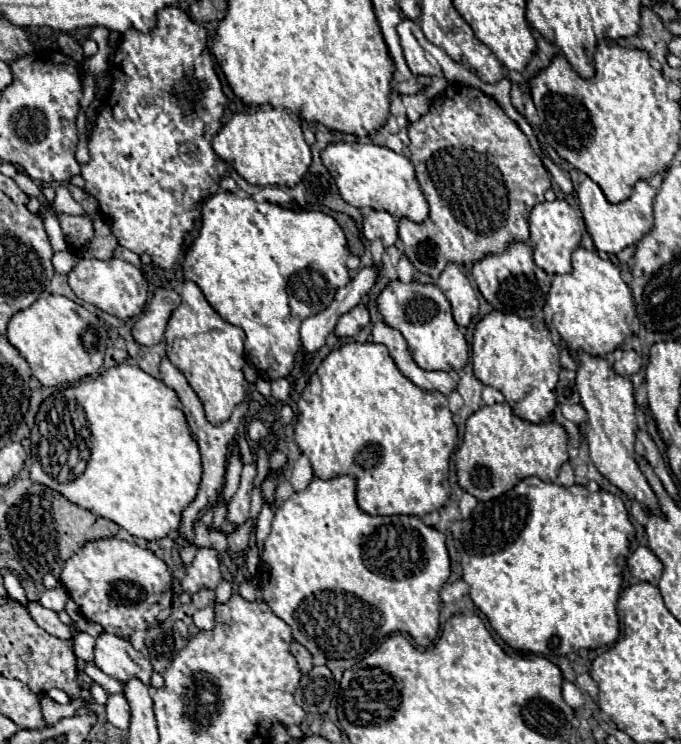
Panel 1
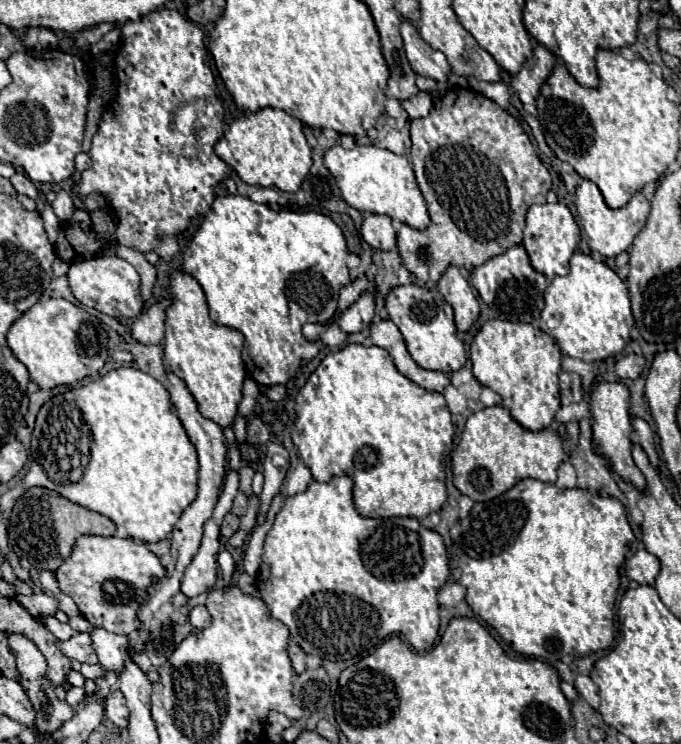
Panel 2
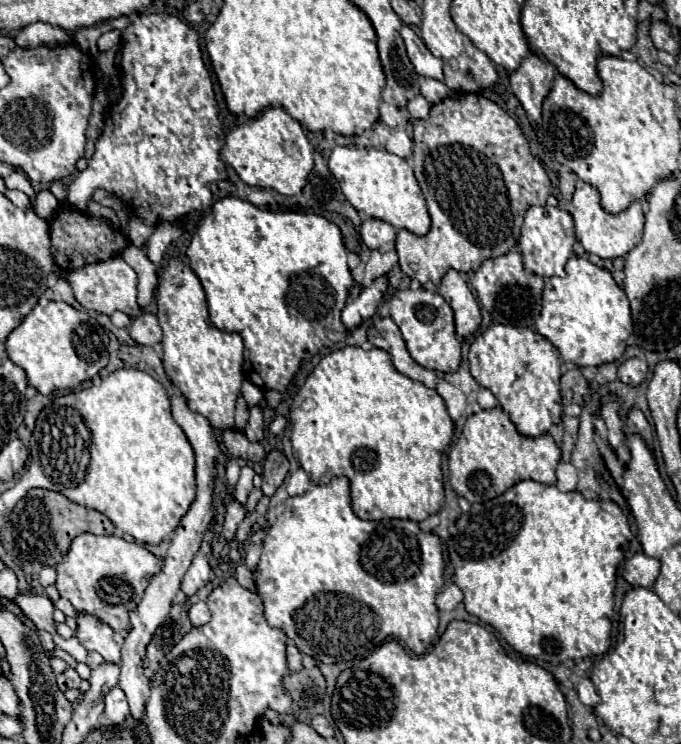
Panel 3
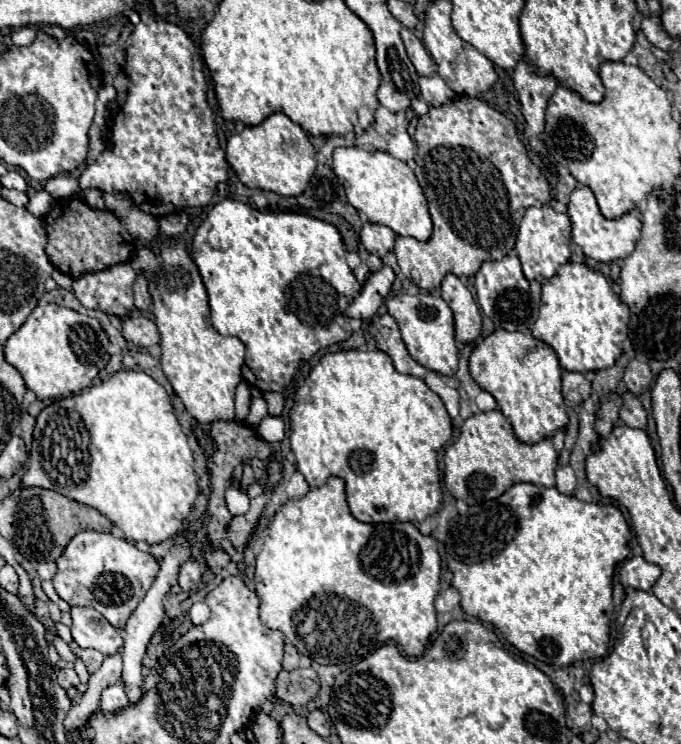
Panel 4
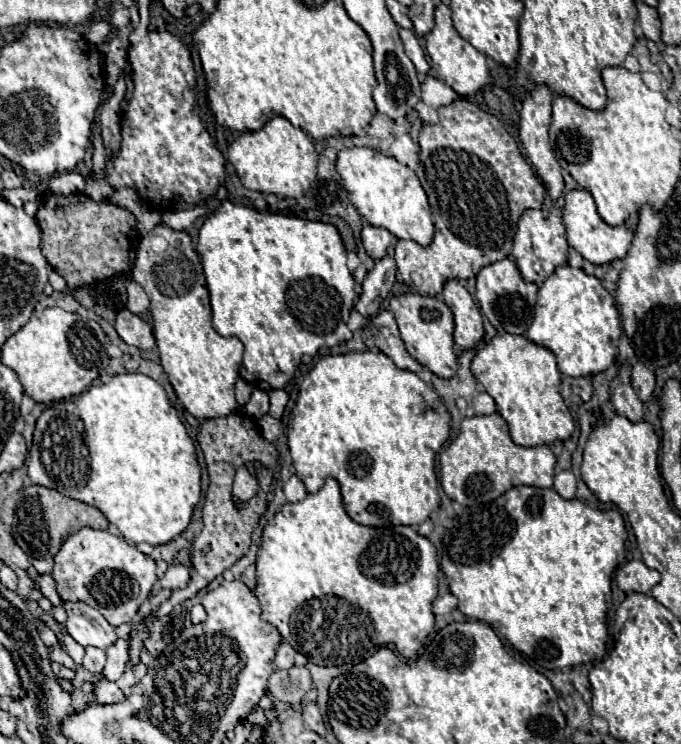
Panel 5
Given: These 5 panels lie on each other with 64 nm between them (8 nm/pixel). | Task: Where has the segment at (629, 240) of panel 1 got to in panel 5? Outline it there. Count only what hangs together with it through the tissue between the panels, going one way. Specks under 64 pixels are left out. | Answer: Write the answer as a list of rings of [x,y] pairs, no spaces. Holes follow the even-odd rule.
[[[576,188],[576,190],[570,190],[566,196],[564,196],[566,204],[562,208],[562,220],[564,220],[564,226],[566,226],[566,238],[568,238],[568,244],[588,262],[596,264],[596,266],[602,266],[602,264],[610,264],[612,260],[616,258],[624,258],[628,248],[630,248],[630,242],[632,242],[632,232],[626,228],[626,226],[608,226],[604,224],[604,220],[598,216],[596,212],[596,204],[594,204],[594,198],[588,190],[584,188]]]

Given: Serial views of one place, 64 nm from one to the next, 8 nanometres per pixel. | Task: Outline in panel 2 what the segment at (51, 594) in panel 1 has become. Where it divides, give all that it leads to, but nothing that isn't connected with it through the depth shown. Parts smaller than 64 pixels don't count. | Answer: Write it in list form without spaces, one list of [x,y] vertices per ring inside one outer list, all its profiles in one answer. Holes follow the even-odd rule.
[[[44,592],[32,594],[32,596],[22,596],[22,594],[18,594],[16,600],[18,600],[18,602],[30,612],[30,616],[40,624],[42,624],[44,617],[53,615],[58,610],[56,598],[50,596],[50,594],[44,594]]]

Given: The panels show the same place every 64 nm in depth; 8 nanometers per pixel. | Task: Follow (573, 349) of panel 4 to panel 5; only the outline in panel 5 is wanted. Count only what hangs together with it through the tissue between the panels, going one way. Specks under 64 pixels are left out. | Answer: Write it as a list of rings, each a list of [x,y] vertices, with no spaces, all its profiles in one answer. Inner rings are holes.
[[[560,266],[538,290],[534,320],[526,338],[548,348],[556,356],[558,370],[564,376],[578,378],[604,372],[616,362],[620,334],[622,328],[614,298],[602,288],[600,280],[580,268]]]

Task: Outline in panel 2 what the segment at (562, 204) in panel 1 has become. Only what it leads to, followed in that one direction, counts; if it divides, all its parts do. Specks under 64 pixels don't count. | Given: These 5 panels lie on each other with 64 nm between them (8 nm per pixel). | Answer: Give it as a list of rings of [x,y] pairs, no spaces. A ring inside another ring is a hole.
[[[556,202],[556,204],[542,204],[542,206],[528,208],[522,246],[526,248],[530,264],[536,272],[544,274],[548,280],[554,276],[566,276],[568,260],[576,252],[578,244],[580,244],[580,228],[572,212],[564,204]]]

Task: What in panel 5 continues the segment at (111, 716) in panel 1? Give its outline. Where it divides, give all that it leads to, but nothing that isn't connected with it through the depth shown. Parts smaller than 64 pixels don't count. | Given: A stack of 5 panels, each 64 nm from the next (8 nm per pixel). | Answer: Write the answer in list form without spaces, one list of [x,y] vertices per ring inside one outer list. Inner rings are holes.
[[[100,680],[94,694],[96,694],[96,702],[100,704],[114,704],[124,700],[122,690],[116,686],[116,682],[110,682],[110,680]]]

